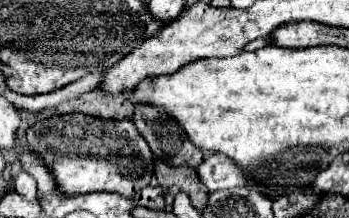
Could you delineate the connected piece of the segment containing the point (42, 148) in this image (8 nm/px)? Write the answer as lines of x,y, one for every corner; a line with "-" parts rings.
82,113
54,115
28,129
28,145
48,163
62,191
70,195
110,191
132,199
154,175
152,151
130,119
98,119

